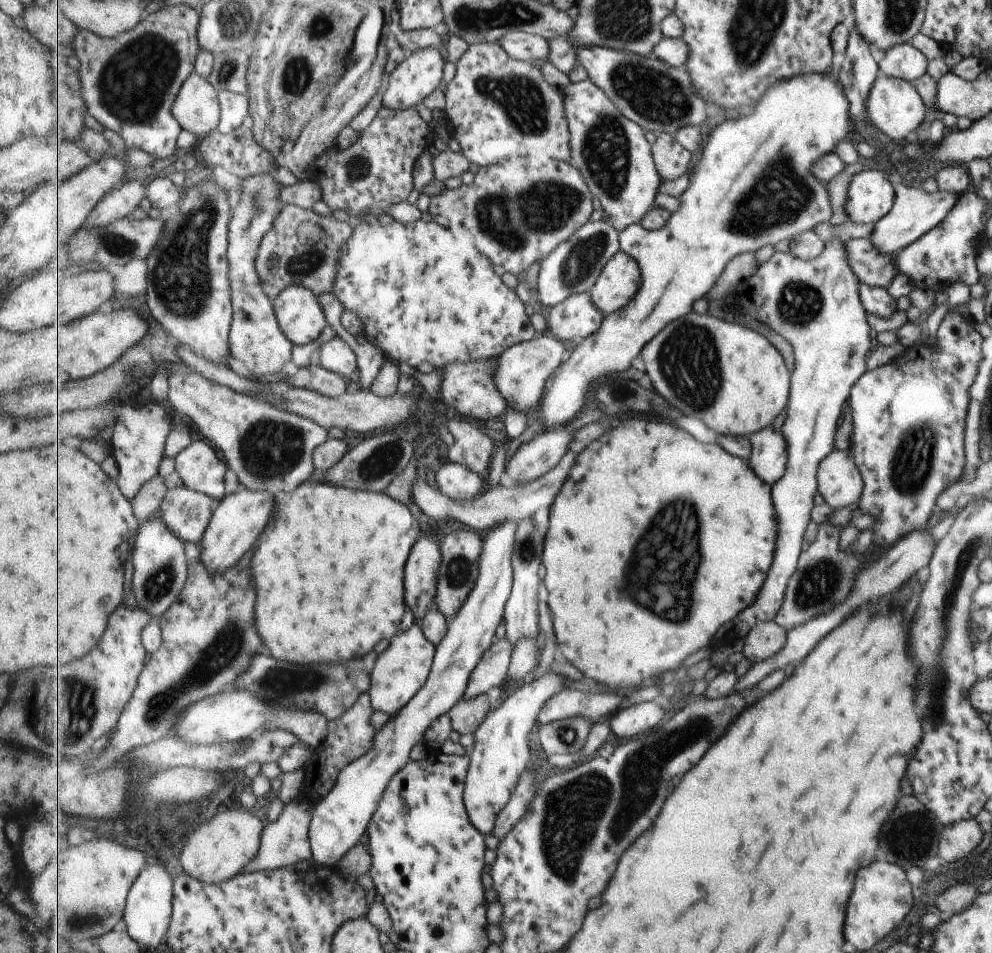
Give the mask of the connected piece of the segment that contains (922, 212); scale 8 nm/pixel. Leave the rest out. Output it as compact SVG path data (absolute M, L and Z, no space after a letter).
M894 180L893 192L892 207L887 211L887 214L874 222L868 236L874 244L875 250L890 258L893 258L898 250L910 245L924 232L931 230L931 227L937 226L959 196L939 190L926 193L919 184L905 184L898 180Z

